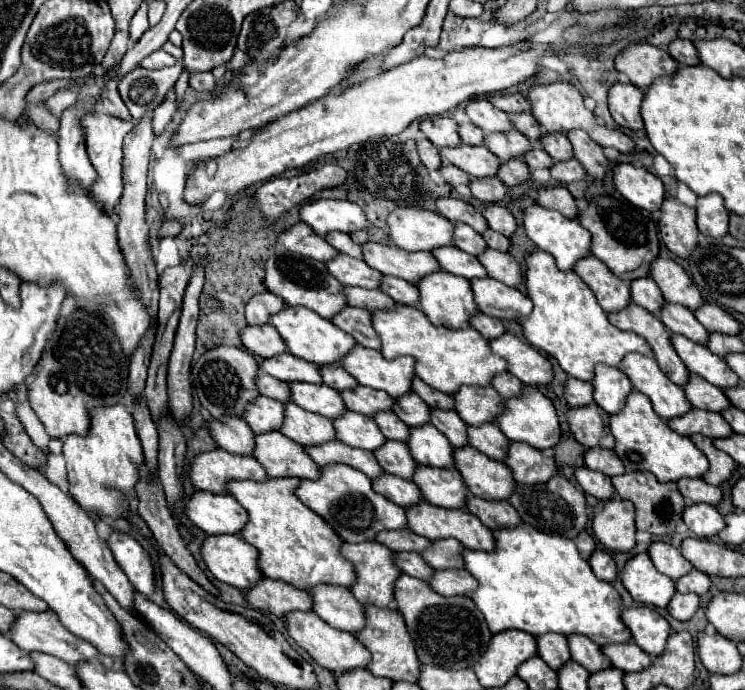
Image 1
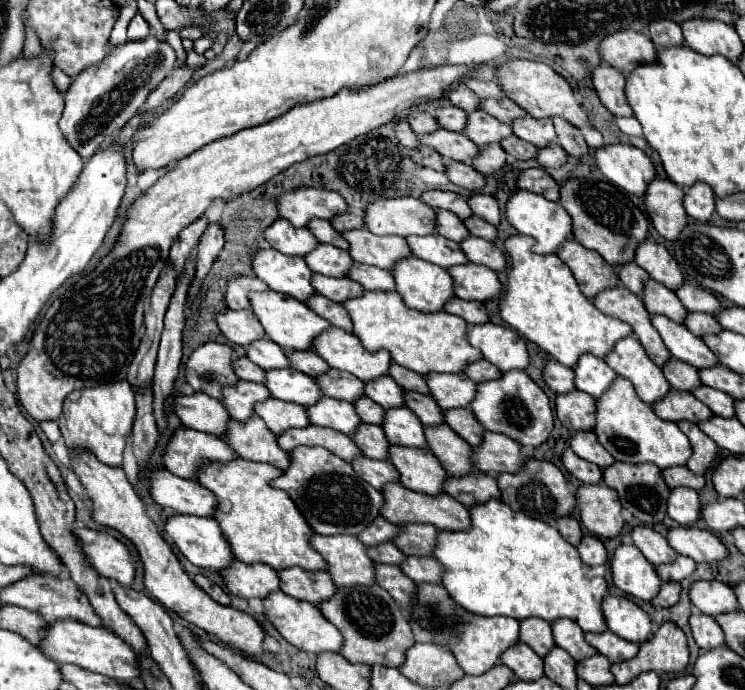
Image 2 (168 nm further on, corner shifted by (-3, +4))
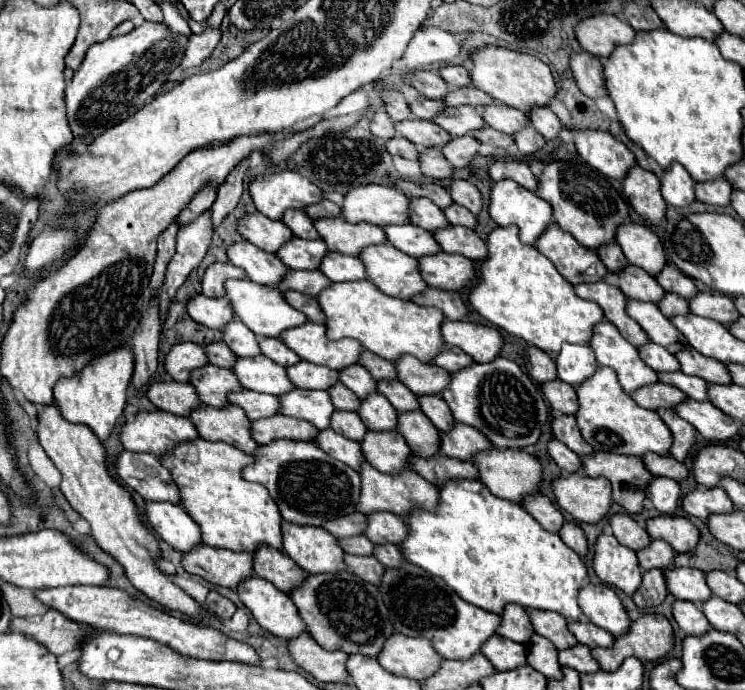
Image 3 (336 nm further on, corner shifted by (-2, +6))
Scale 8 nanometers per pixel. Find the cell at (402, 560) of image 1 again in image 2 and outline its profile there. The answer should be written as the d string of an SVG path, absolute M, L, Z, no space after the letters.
M383 543L379 547L369 547L369 557L377 563L403 563L403 559L407 559L393 543Z

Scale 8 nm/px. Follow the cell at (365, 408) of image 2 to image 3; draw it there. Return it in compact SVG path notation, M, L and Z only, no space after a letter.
M336 383L328 389L328 395L330 395L330 401L334 403L336 409L342 409L342 411L356 411L360 407L360 399L350 391L346 389L342 383Z

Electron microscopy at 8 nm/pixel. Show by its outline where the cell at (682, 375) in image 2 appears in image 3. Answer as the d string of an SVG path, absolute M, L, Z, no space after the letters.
M646 343L638 347L638 353L642 361L654 371L678 371L680 369L680 363L674 359L674 355L656 343Z

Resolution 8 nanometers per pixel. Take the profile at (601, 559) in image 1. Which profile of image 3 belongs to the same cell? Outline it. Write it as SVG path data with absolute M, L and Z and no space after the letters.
M566 521L564 525L562 525L562 529L558 531L558 535L560 535L560 539L572 549L572 551L576 551L578 555L586 555L586 549L588 549L588 545L586 545L586 537L584 537L584 531L578 527L578 523L570 523L570 521Z

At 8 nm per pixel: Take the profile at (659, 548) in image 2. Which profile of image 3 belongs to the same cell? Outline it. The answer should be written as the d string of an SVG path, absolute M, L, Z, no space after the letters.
M616 513L616 515L612 515L612 517L610 517L610 527L612 527L612 531L614 531L614 537L616 537L622 545L626 545L626 547L630 547L630 549L634 549L634 551L638 551L638 549L642 549L642 547L646 547L646 545L650 543L650 537L648 537L646 529L640 527L640 525L638 525L630 515L626 515L626 513Z

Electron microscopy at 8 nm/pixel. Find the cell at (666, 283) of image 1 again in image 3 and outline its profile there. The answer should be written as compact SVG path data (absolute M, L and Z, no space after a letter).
M640 223L622 225L622 229L618 229L616 243L622 247L630 265L642 267L650 275L656 275L666 263L658 235Z

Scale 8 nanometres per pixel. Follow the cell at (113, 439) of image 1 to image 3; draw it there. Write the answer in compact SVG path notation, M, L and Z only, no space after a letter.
M122 345L90 361L86 369L82 369L82 373L74 373L74 377L62 377L62 381L54 385L54 401L58 403L64 419L88 425L96 433L96 437L104 441L126 407L126 385L132 379L132 371L134 371L132 347Z

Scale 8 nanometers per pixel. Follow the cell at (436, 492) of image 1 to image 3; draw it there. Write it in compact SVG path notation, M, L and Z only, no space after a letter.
M366 431L360 441L364 459L382 473L400 473L408 467L410 449L396 431Z

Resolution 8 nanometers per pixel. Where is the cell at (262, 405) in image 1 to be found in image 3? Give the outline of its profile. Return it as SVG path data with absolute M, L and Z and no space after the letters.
M204 365L204 367L192 369L188 383L196 389L196 395L200 397L200 401L204 405L212 405L212 407L228 405L226 395L230 391L242 389L242 385L236 381L236 377L230 369L222 369L222 367L214 367L214 365Z

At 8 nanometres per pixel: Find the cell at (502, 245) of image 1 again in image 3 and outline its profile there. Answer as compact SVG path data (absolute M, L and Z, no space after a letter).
M452 203L446 209L442 209L442 213L446 215L450 225L462 225L462 227L470 227L470 229L476 227L476 217L466 207L462 207L462 205Z

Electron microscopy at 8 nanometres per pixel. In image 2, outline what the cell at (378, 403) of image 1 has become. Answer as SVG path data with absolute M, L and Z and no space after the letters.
M331 369L331 371L327 371L327 375L319 375L317 383L319 383L321 391L333 399L343 399L343 401L355 403L359 397L363 397L363 381L355 379L355 375L351 375L347 371Z

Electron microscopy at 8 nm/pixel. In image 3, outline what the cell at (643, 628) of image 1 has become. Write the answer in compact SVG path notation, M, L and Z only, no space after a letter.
M602 583L584 585L578 593L578 605L594 625L606 629L614 637L626 633L630 627L630 619L618 595Z

